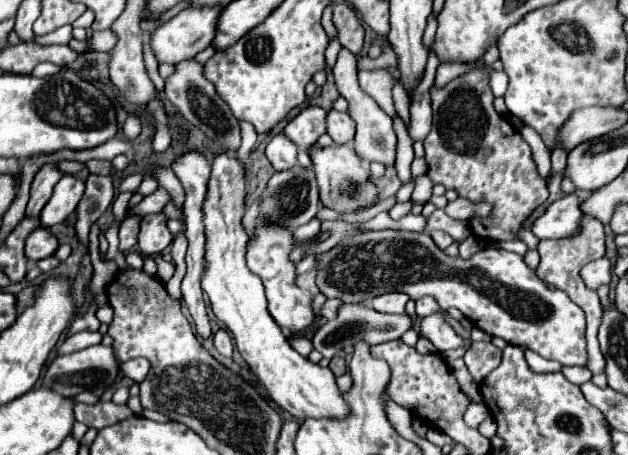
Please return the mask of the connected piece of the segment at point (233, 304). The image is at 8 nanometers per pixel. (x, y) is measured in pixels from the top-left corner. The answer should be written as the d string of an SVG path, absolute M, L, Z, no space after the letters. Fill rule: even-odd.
M228 153L216 155L208 181L208 193L202 205L206 227L206 271L202 275L202 291L206 291L214 315L224 321L232 333L242 359L248 363L250 371L258 377L268 397L278 407L296 419L344 417L350 413L350 409L342 399L342 393L334 381L334 373L328 367L324 369L308 361L290 347L288 339L268 311L262 281L246 267L244 255L248 235L242 225L246 183L246 169L236 157Z

